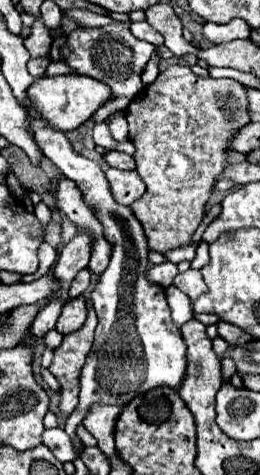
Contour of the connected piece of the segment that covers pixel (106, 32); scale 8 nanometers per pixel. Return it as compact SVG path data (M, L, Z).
M114 21L104 27L84 27L84 29L76 27L66 37L66 43L70 49L70 55L64 59L64 63L70 65L74 69L74 73L88 75L92 79L106 83L112 91L108 103L112 103L120 97L134 99L144 89L144 83L140 77L142 77L142 71L156 47L150 45L148 41L136 39L130 33L130 23Z

